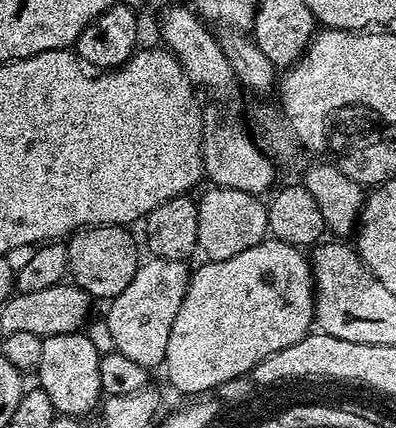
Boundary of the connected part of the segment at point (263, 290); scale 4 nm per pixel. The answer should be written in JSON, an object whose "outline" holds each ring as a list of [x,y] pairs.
{"outline":[[[268,237],[262,239],[253,249],[245,249],[245,253],[237,253],[237,257],[229,257],[229,261],[207,261],[204,267],[195,267],[191,273],[191,280],[185,293],[185,301],[181,301],[181,309],[177,309],[177,321],[173,321],[173,329],[169,333],[169,345],[167,346],[167,379],[179,391],[191,395],[187,397],[199,397],[202,391],[209,392],[230,379],[244,378],[265,357],[278,353],[280,349],[289,349],[289,345],[297,345],[297,341],[309,334],[313,327],[315,317],[315,301],[313,298],[313,280],[311,278],[311,265],[308,256],[300,248],[289,245],[285,241]]]}

